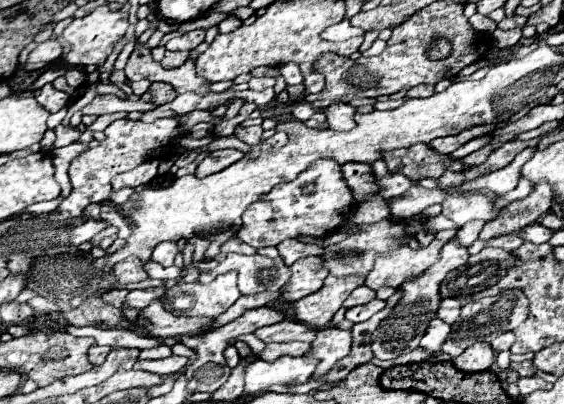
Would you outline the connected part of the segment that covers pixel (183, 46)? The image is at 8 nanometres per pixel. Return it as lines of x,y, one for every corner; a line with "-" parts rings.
193,30
193,32
187,32
187,34
181,34
181,36
171,38
171,40
165,44
165,48
167,48
167,50
187,50
187,52
191,52
191,50
197,48
203,40
205,40
205,30

